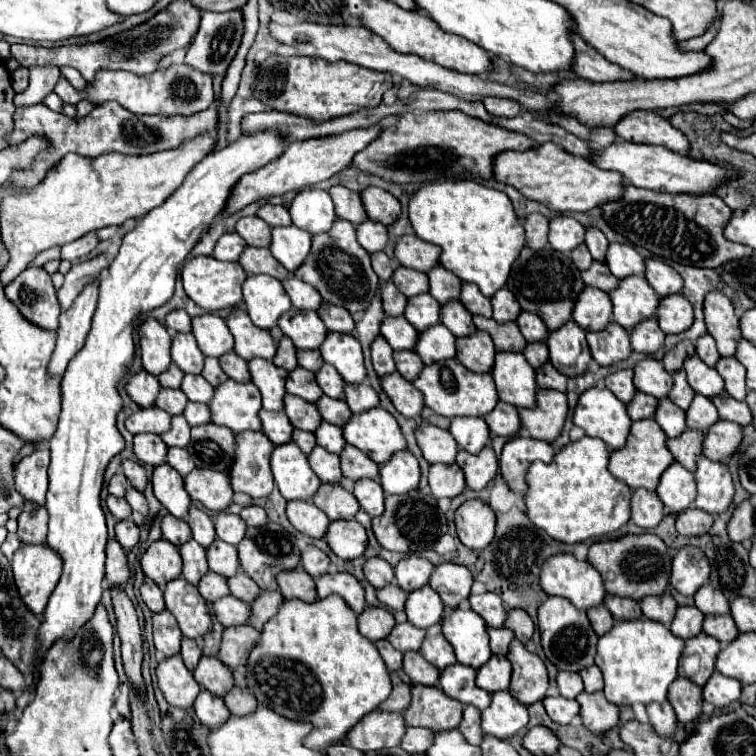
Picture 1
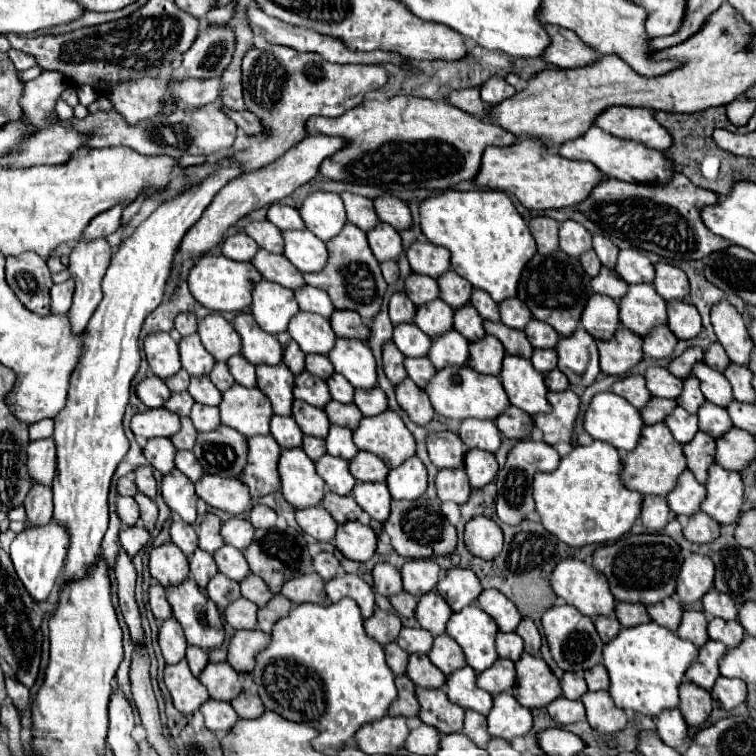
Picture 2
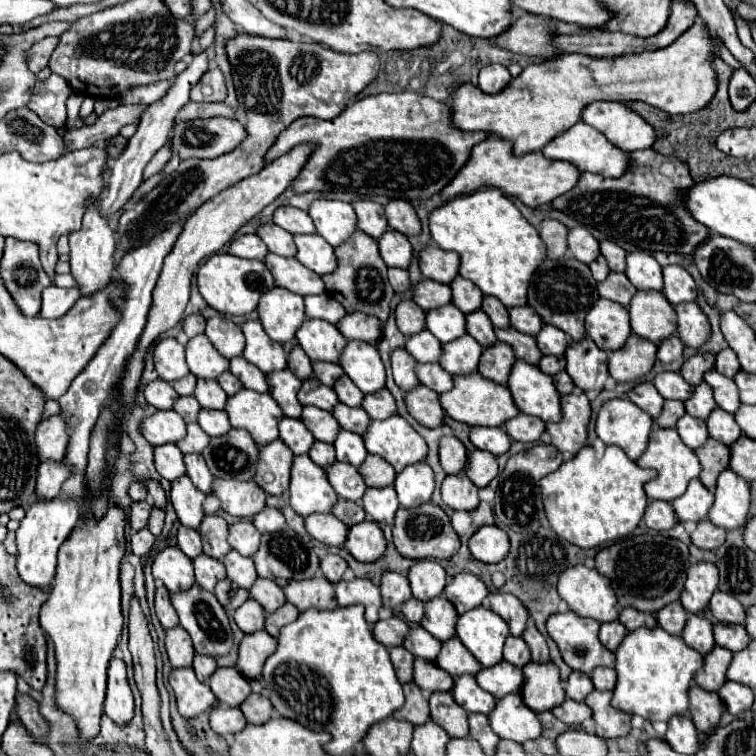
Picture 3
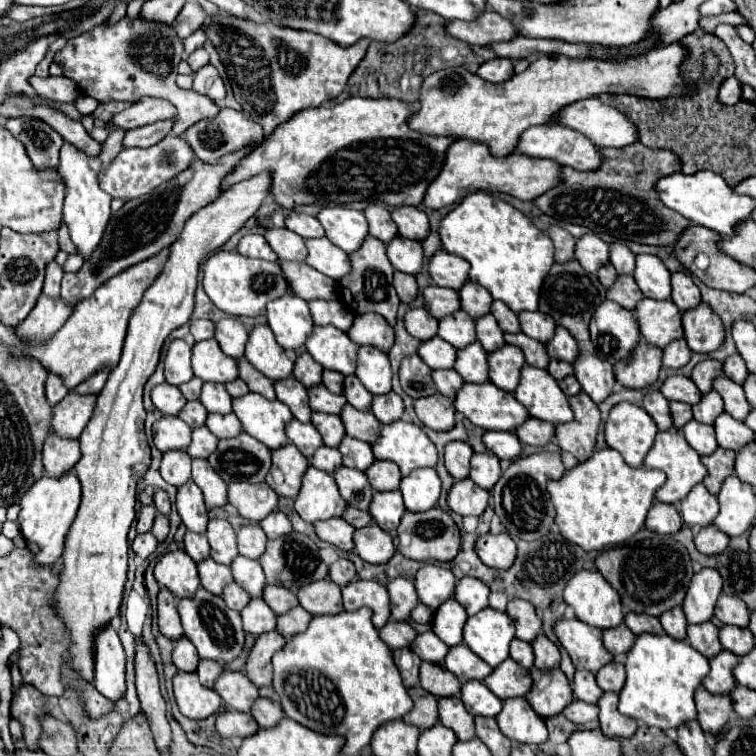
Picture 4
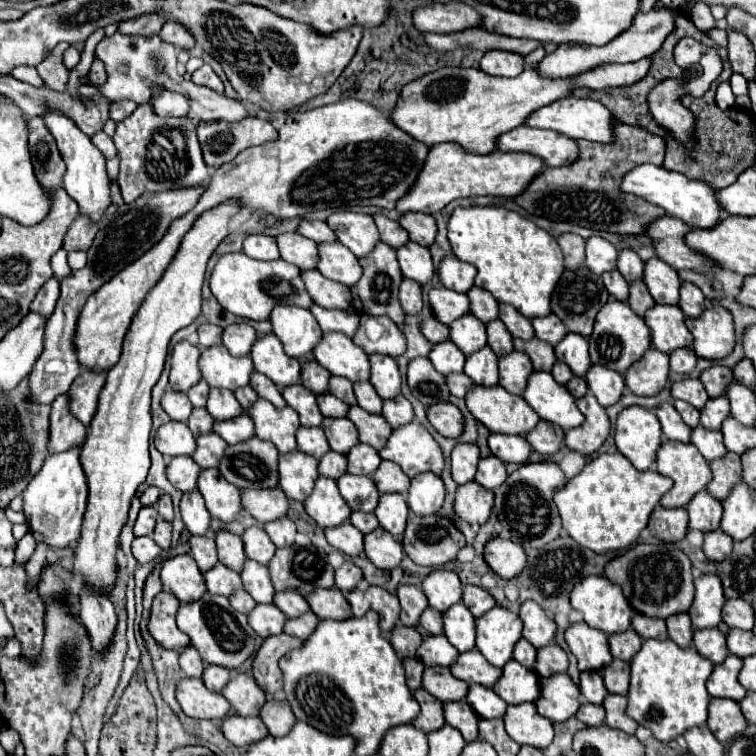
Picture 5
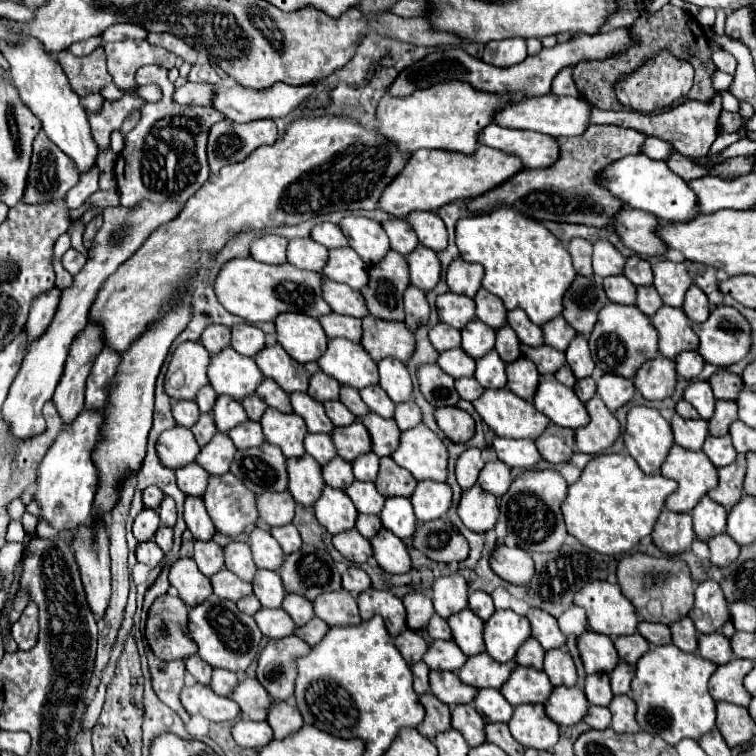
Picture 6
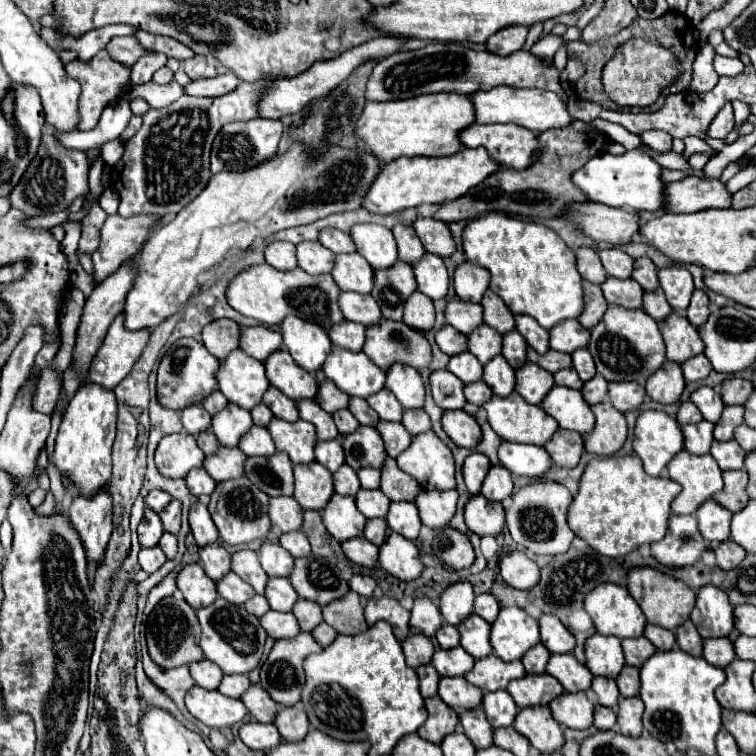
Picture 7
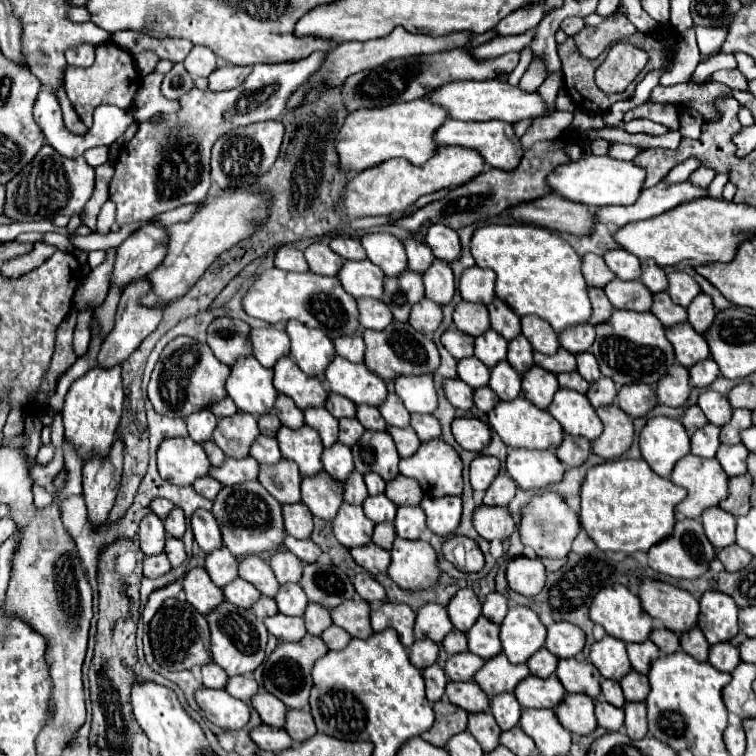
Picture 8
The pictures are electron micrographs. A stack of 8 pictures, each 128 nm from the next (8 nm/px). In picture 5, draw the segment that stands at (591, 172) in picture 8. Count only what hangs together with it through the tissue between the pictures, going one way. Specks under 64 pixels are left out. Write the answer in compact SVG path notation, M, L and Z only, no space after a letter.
M654 164L634 166L622 178L620 190L626 194L644 198L646 202L662 208L668 216L682 220L690 228L710 228L710 226L714 226L714 222L718 222L722 218L722 208L718 206L718 202L714 198L714 188L710 188L706 182L690 180L684 174L666 170L664 166L654 166Z

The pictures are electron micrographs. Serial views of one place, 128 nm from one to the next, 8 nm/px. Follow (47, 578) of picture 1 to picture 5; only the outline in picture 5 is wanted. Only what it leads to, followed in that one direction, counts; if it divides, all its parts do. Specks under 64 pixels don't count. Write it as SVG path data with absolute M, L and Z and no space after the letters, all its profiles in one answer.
M80 448L66 450L62 454L50 454L40 472L30 480L28 488L22 492L24 514L28 518L30 530L38 540L48 542L52 548L64 548L78 540L82 518L88 502L88 482L80 464Z

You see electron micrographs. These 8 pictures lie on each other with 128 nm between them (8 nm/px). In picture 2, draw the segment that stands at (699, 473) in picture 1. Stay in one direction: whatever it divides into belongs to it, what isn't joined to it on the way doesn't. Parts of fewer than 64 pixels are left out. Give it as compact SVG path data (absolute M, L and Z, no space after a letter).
M718 464L710 466L708 474L710 474L706 482L708 496L700 508L718 524L736 522L744 504L744 484L740 474L724 470Z

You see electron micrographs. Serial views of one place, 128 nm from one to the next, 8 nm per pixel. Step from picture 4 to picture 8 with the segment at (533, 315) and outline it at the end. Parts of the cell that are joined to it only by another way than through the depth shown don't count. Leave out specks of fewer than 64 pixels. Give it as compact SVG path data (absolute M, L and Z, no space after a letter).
M590 324L572 326L560 334L560 346L572 354L588 352L592 344L594 344L594 326Z

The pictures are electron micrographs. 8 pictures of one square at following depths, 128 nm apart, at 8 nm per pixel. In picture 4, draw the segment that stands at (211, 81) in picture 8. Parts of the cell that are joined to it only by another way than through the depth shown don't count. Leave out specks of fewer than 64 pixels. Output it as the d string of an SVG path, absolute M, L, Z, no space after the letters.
M142 98L140 102L132 104L128 110L116 114L110 122L114 122L120 128L132 130L146 124L154 124L158 120L172 120L178 116L178 110L172 102L166 102L162 98Z

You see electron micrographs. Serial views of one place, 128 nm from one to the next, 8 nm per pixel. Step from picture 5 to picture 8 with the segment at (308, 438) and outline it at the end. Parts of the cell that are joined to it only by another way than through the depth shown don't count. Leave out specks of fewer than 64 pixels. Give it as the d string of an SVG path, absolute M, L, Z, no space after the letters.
M336 442L334 446L326 448L322 452L322 464L324 470L340 482L346 482L346 478L350 478L350 474L354 472L354 460L352 460L352 452L348 446Z

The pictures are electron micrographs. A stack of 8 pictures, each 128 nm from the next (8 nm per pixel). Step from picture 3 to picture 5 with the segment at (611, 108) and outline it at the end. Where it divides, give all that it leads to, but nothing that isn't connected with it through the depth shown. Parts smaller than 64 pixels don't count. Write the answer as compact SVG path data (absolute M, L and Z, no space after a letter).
M566 96L560 98L536 112L532 112L526 118L526 126L530 128L540 128L540 130L554 130L558 134L564 134L568 138L586 138L592 142L612 142L612 114L610 110L606 110L600 102L596 100L582 100L582 98L574 98L574 96Z

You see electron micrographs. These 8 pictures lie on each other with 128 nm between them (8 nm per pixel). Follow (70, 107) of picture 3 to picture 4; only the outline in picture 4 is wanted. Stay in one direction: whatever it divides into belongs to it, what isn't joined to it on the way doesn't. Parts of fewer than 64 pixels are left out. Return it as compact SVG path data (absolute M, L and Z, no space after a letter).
M80 95L75 101L76 107L82 114L92 114L97 108L99 102L88 95Z

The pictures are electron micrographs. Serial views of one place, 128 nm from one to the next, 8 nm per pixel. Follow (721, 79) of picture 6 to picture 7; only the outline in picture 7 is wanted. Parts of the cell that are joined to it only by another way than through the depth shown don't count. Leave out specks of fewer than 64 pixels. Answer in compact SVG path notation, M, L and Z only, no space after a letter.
M714 32L708 40L710 40L708 44L700 46L700 50L696 52L696 60L692 64L692 82L690 82L692 92L708 92L718 82L718 74L716 74L716 70L712 66L712 60L716 56L714 46L724 42L722 32Z

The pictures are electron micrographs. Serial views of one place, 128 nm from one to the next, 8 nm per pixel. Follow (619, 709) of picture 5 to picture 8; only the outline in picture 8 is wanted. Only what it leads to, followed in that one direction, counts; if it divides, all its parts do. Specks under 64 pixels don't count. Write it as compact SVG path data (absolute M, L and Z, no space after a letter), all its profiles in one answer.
M626 702L624 704L624 712L626 712L626 734L634 740L640 740L648 734L648 726L646 726L646 704L644 702Z

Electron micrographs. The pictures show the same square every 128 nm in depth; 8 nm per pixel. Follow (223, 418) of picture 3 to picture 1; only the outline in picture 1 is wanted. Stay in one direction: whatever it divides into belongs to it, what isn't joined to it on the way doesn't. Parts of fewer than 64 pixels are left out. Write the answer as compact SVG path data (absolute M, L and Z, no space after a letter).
M188 402L186 410L184 410L184 418L188 420L188 424L190 424L190 426L198 426L198 424L212 422L208 404L196 404L196 402Z

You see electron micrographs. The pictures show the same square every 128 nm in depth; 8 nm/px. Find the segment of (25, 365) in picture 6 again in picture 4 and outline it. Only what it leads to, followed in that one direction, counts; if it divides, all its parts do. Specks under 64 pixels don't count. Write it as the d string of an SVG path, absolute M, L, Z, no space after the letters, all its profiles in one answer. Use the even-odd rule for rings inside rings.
M252 146L248 150L240 150L236 154L224 156L220 158L216 164L206 164L202 160L194 160L192 166L178 174L174 180L158 186L156 190L152 190L150 194L130 200L126 202L118 212L112 214L102 242L98 244L98 250L94 250L94 254L90 256L90 262L84 262L84 266L70 274L66 272L62 278L62 300L70 306L74 306L76 302L82 302L84 298L92 296L92 292L102 286L106 280L110 280L112 276L120 274L122 270L158 254L162 248L170 246L182 232L184 222L198 212L200 208L204 208L206 204L214 202L220 196L220 182L222 178L240 162L242 156L246 156L252 150ZM48 374L46 378L46 398L50 406L56 406L60 402L60 398L64 398L68 394L66 386L62 386L62 378L58 378L58 374Z

